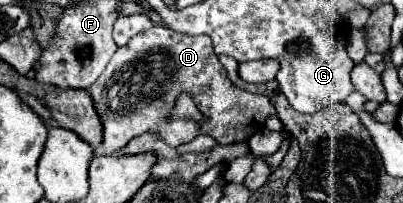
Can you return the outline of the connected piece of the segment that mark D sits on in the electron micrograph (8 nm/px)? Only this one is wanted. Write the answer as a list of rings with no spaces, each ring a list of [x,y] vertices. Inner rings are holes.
[[[151,27],[133,37],[125,47],[119,47],[101,77],[89,87],[89,95],[103,125],[103,141],[95,147],[95,157],[113,155],[143,133],[155,133],[171,147],[189,143],[197,135],[211,135],[221,145],[247,141],[265,127],[267,117],[275,115],[269,97],[237,89],[227,79],[207,35],[191,37],[165,27]],[[181,93],[193,97],[197,109],[203,113],[201,123],[169,117]]]

